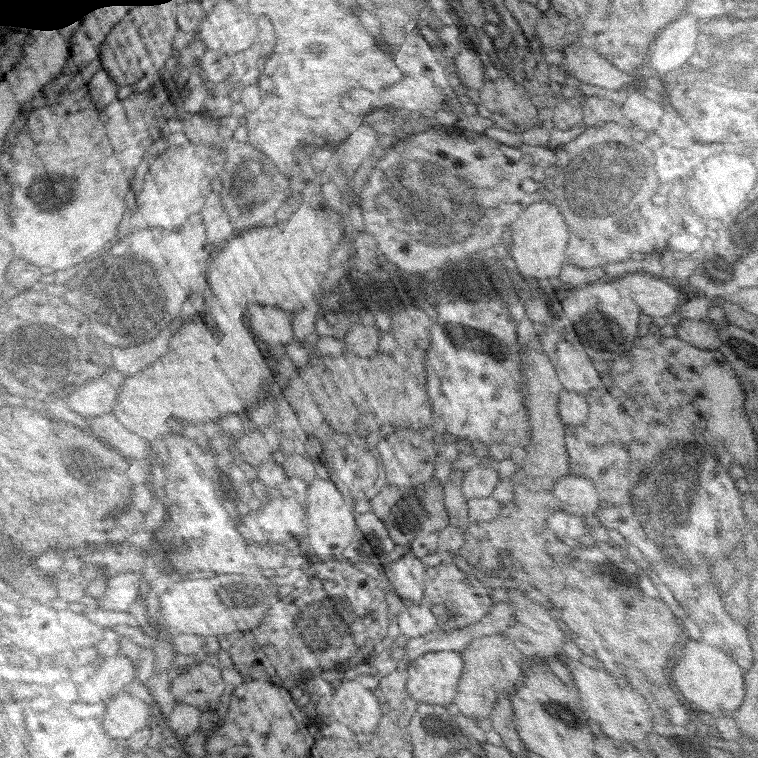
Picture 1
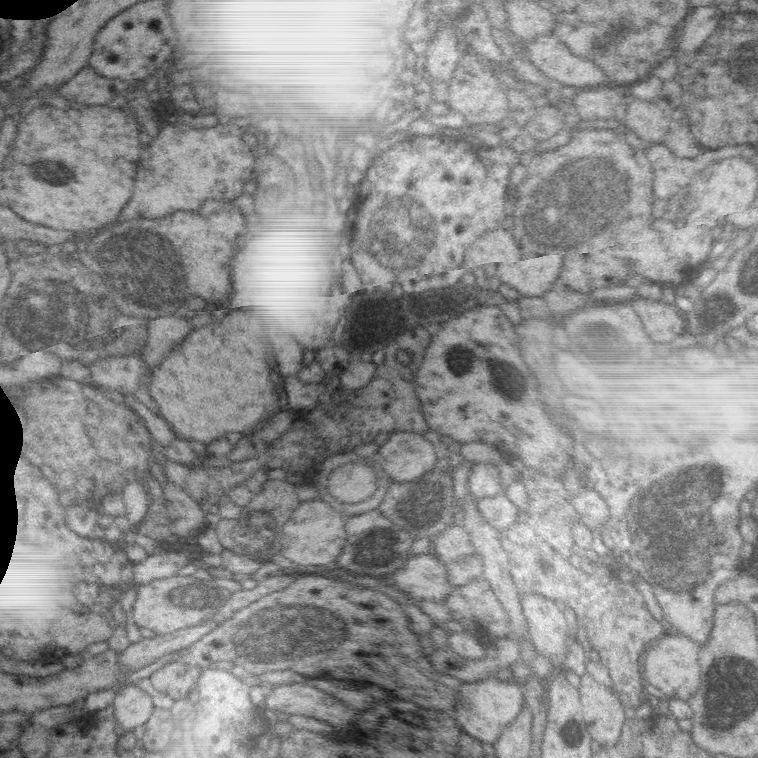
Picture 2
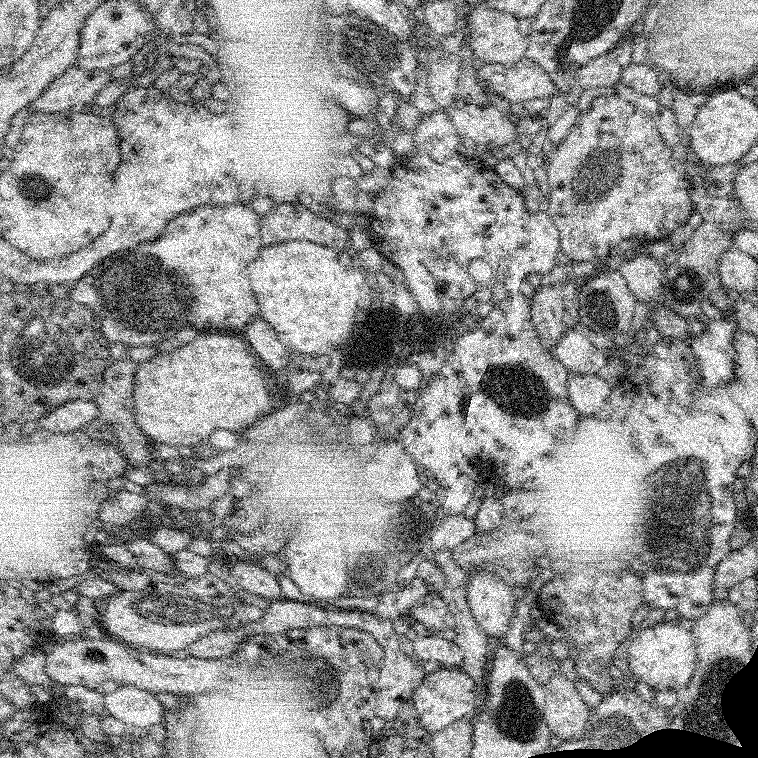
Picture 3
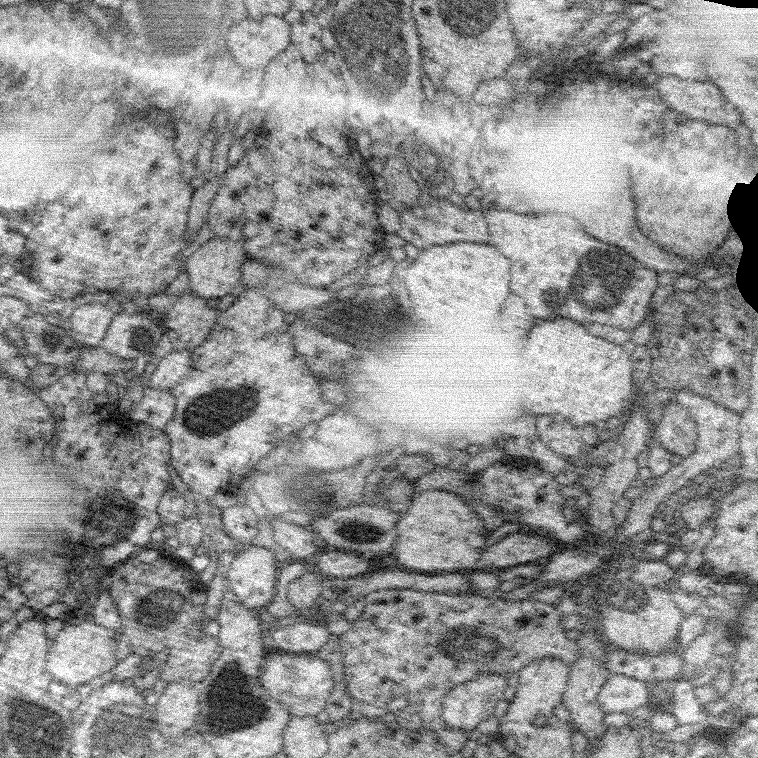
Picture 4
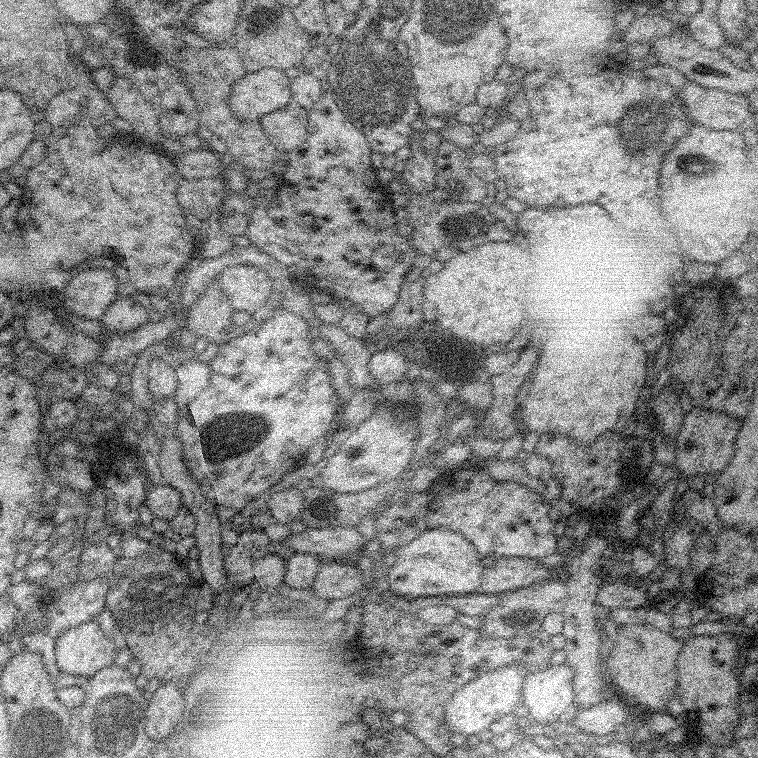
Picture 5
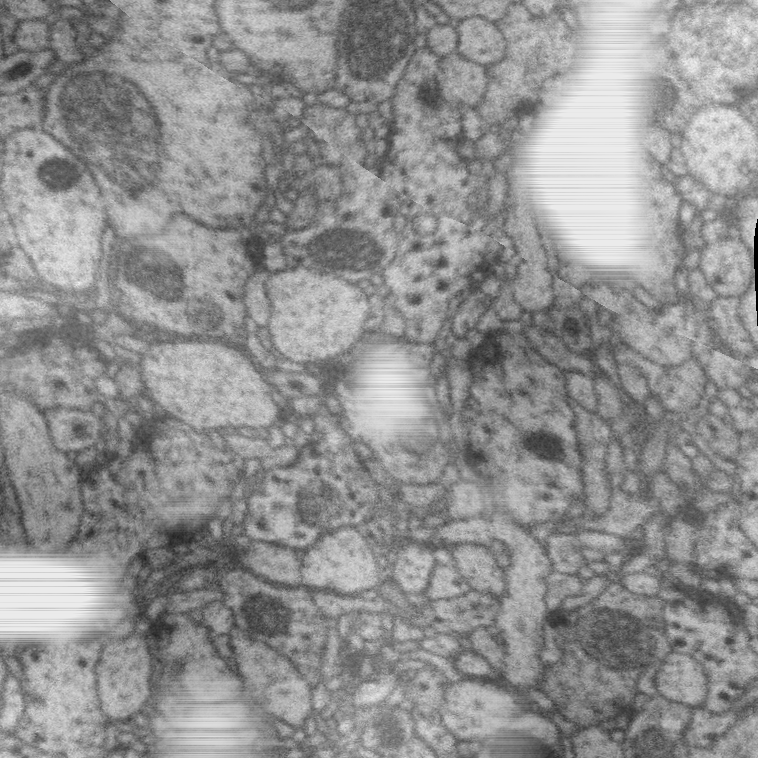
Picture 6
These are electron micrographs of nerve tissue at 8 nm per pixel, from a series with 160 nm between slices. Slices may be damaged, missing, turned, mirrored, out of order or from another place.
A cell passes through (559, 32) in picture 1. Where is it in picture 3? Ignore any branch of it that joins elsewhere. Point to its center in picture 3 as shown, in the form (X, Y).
(495, 37)

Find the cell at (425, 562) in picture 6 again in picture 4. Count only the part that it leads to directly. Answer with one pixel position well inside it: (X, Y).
(335, 563)

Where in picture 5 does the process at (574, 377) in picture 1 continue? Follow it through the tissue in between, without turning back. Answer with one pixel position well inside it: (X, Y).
(192, 377)

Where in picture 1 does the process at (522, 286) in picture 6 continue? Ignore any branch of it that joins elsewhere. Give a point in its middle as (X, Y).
(541, 236)

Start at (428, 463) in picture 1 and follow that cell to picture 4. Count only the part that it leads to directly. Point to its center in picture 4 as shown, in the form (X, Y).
(342, 442)

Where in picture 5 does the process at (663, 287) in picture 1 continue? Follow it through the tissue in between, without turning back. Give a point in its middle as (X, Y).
(89, 294)

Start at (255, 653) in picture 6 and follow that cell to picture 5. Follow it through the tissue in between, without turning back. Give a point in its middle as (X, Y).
(491, 695)

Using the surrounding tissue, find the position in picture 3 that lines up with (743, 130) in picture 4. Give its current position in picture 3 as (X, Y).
(10, 134)

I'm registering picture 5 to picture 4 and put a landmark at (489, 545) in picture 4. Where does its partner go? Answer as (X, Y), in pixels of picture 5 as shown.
(487, 570)

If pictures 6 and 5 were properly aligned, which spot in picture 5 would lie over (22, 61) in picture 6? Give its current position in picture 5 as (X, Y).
(723, 69)

